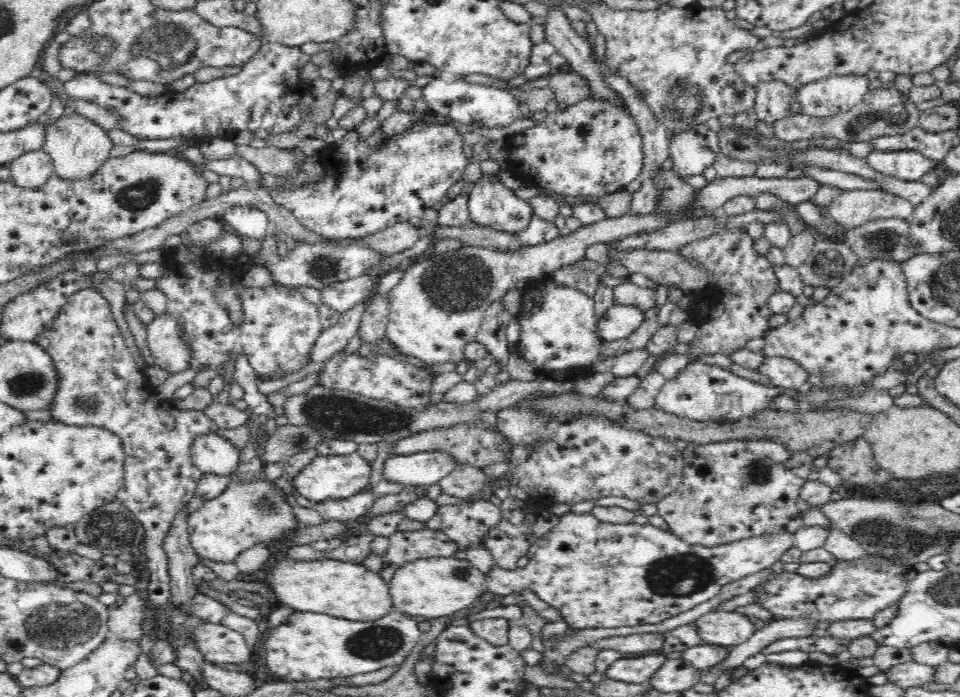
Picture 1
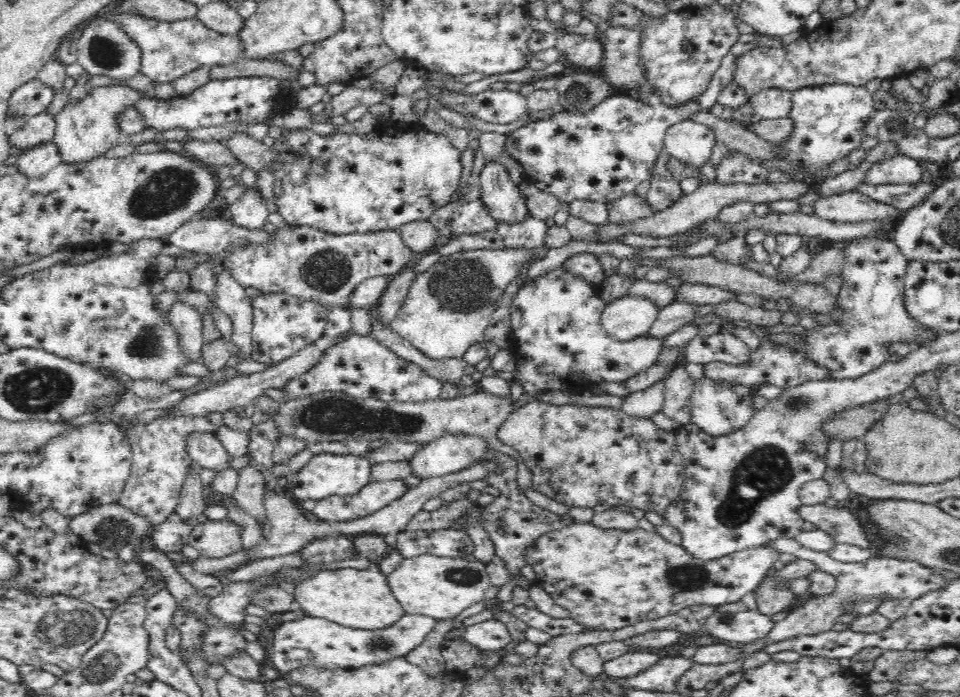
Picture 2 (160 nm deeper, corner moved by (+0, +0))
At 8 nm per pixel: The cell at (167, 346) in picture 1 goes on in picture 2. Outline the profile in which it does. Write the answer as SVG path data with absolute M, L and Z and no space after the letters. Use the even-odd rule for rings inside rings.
M176 302L167 314L166 321L180 345L178 349L186 355L188 363L198 362L203 348L201 312L184 302Z

